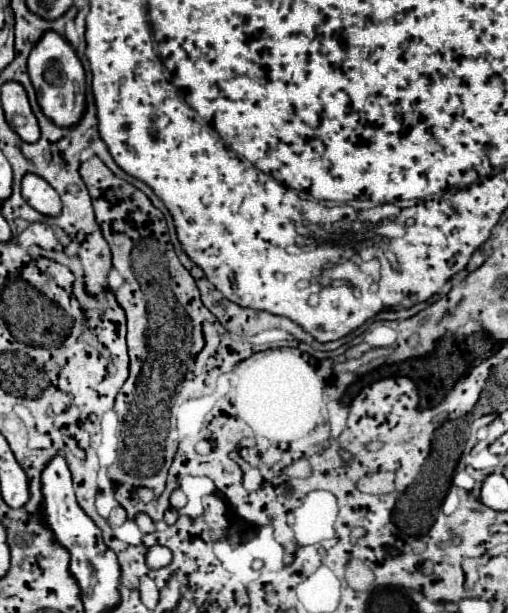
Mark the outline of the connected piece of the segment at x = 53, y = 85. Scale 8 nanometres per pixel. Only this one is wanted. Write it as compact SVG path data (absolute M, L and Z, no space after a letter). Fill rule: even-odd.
M55 30L43 32L43 38L39 38L31 50L27 70L37 92L37 102L45 116L63 128L77 124L85 110L85 70L71 44Z

